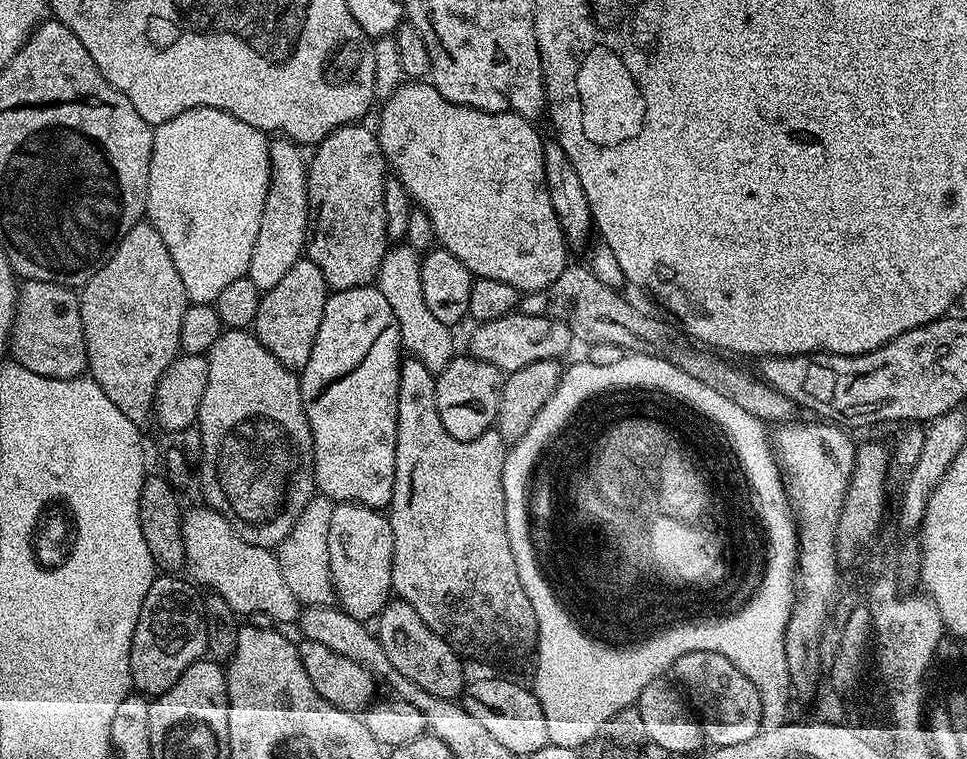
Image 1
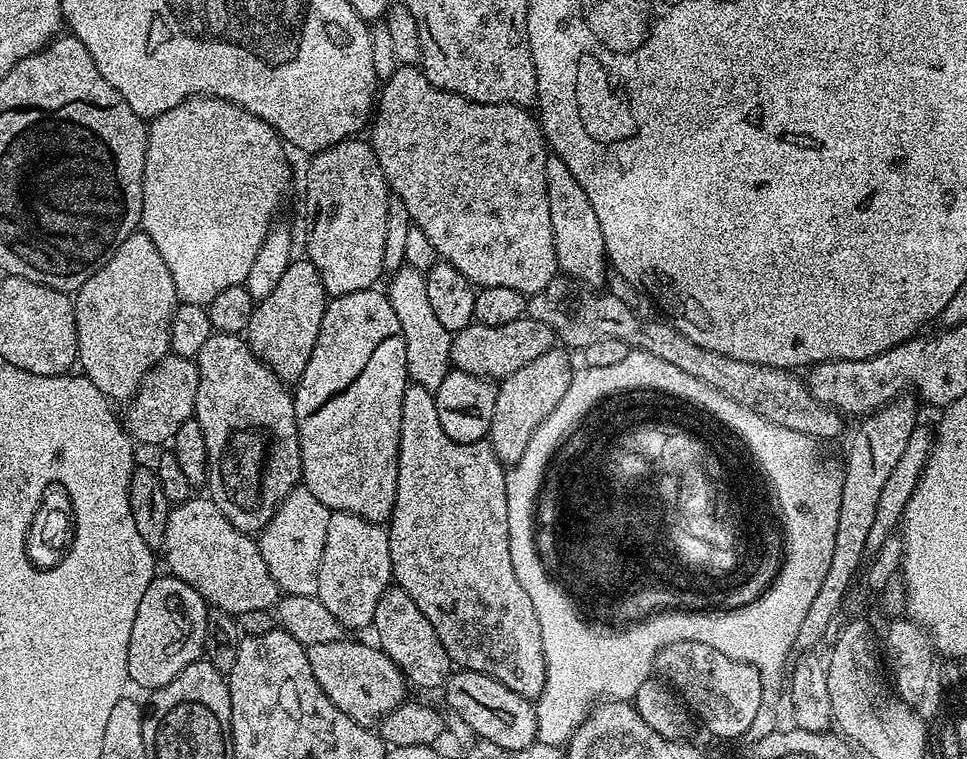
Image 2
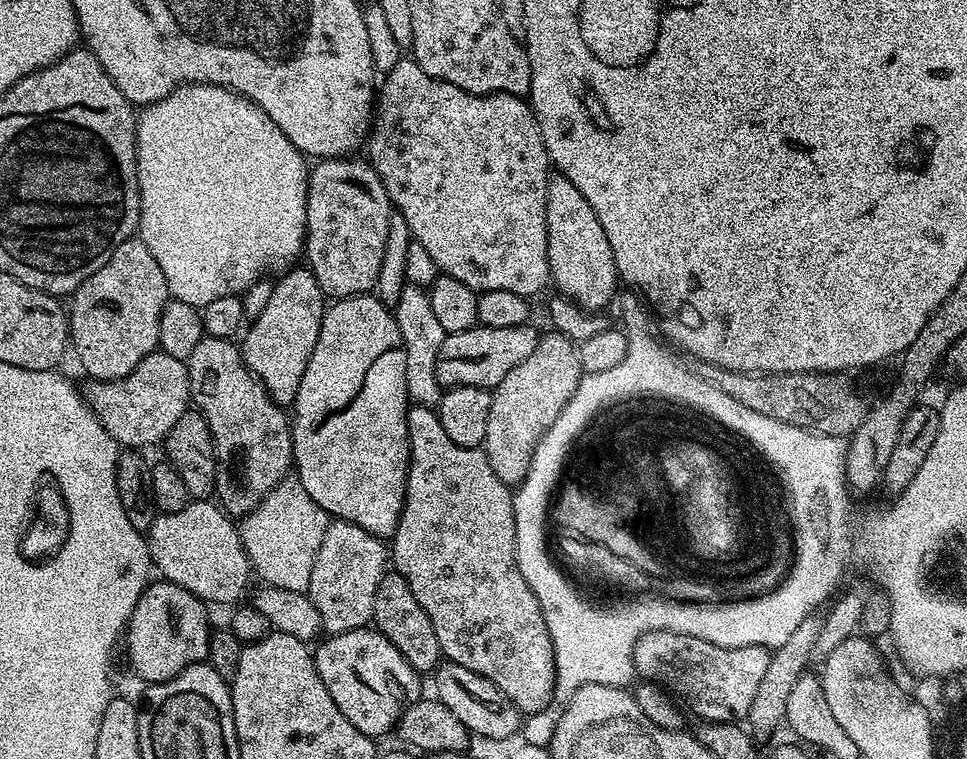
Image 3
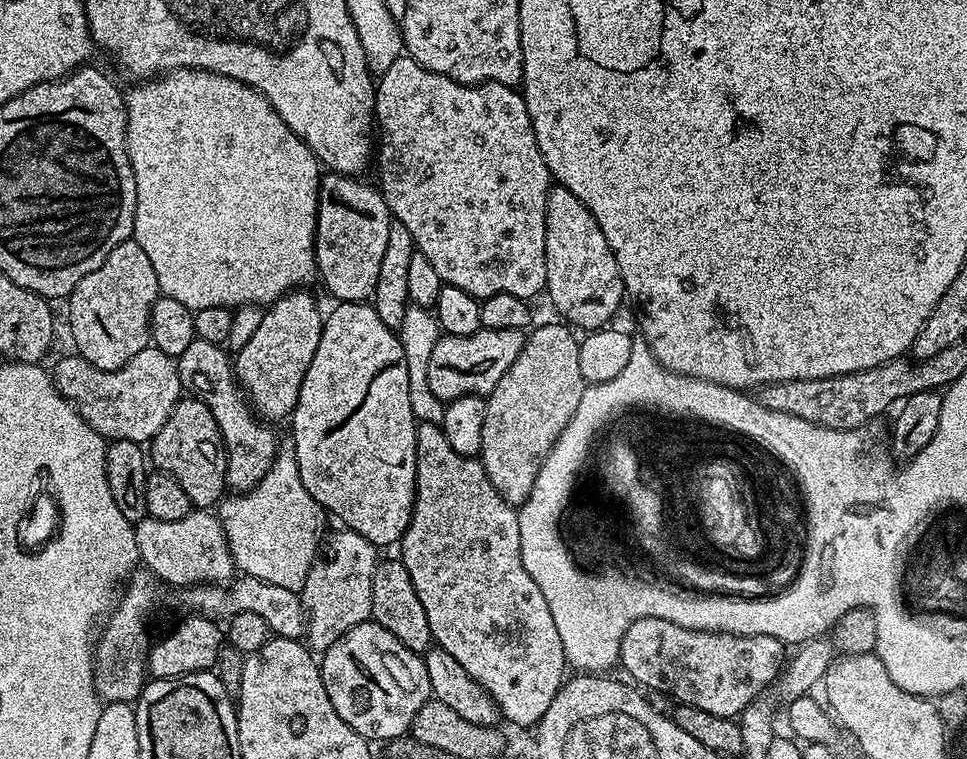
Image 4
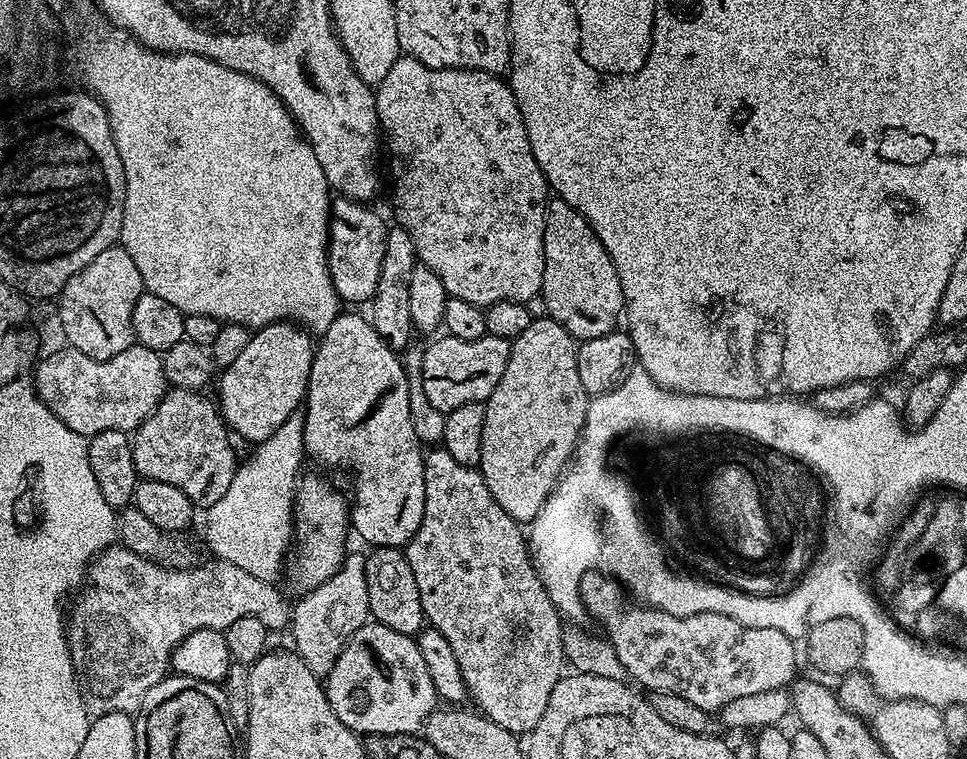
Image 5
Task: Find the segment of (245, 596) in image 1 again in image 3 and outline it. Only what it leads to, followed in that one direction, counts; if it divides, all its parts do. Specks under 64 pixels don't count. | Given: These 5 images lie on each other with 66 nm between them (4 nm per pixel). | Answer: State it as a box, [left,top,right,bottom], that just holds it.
[146,500,254,605]

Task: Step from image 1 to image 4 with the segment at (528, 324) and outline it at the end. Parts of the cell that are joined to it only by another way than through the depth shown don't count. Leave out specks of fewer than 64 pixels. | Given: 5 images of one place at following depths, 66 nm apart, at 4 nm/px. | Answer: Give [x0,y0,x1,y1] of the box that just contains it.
[426,328,525,401]

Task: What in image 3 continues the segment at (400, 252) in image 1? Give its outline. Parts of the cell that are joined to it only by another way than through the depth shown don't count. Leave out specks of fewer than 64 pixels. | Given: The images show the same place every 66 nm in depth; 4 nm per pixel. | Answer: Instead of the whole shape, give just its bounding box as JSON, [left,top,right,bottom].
[394,283,446,410]

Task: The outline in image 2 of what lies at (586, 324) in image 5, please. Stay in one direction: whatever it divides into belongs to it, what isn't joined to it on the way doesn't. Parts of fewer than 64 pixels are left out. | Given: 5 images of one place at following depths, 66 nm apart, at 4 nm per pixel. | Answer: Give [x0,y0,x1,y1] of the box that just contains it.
[546,154,610,286]

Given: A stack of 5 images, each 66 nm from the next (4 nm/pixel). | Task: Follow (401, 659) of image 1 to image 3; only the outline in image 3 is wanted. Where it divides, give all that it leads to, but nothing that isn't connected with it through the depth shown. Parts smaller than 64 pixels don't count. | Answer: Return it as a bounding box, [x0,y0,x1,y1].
[371,570,442,674]

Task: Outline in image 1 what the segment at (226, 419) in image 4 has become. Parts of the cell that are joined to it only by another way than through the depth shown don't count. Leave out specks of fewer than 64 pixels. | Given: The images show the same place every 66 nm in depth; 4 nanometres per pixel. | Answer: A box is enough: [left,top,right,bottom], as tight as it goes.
[196,328,317,549]

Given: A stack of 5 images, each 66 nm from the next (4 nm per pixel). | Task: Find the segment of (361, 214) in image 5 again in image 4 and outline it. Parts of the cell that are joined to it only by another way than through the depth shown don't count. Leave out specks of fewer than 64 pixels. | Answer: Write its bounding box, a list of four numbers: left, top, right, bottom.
[316,172,393,304]

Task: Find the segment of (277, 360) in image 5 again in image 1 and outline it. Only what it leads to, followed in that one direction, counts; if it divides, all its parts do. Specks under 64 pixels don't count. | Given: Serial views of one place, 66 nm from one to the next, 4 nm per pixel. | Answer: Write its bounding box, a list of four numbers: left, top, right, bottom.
[254,258,330,370]

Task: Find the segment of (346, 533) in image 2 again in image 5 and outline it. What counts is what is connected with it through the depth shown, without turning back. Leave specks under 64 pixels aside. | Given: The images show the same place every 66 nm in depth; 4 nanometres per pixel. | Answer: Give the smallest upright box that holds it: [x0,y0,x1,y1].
[290,553,370,678]

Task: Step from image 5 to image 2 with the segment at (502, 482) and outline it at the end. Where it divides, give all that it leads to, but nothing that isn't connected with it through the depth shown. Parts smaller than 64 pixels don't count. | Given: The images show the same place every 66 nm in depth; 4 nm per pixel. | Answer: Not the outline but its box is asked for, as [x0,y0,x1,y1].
[487,350,574,466]

